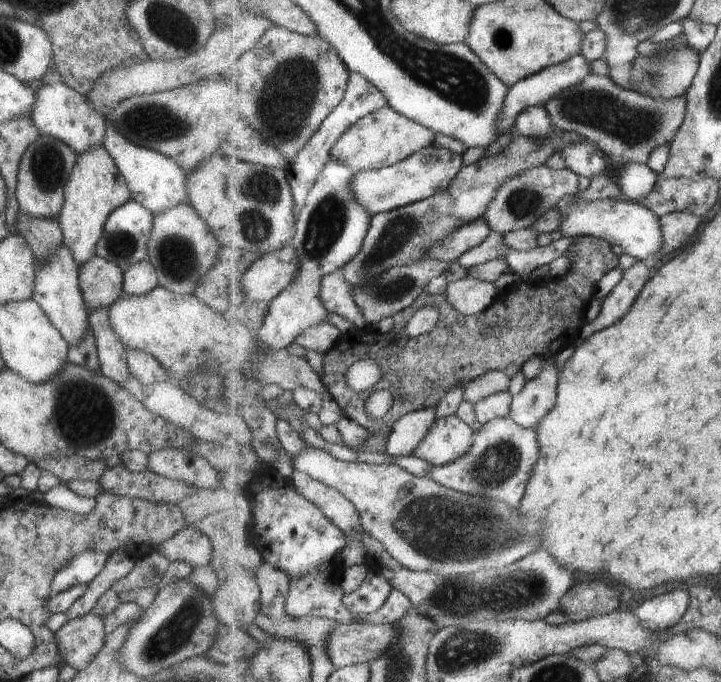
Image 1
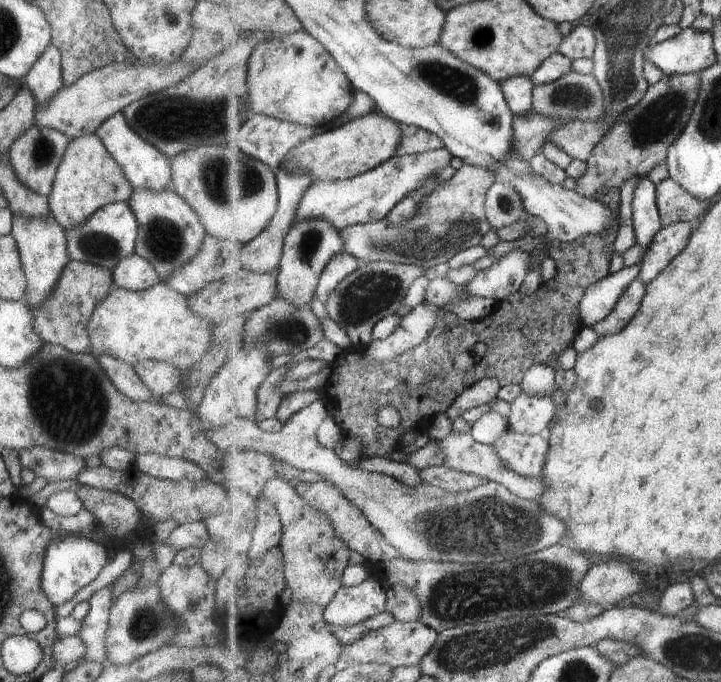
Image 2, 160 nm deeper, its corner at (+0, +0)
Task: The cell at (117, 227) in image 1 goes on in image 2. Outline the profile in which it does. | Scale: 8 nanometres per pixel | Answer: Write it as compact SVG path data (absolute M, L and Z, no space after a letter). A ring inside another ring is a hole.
M118 201L101 206L83 224L67 230L64 234L69 260L89 262L112 271L120 258L134 253L137 220L129 208L129 202Z

